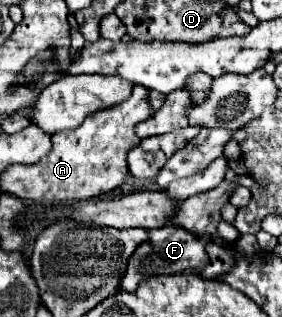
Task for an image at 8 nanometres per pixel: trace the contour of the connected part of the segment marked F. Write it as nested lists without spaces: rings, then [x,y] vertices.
[[[166,225],[166,229],[152,229],[150,233],[150,241],[144,241],[136,251],[134,257],[130,257],[130,267],[126,269],[126,279],[122,281],[122,289],[120,291],[134,291],[138,287],[138,283],[150,275],[158,275],[158,273],[180,273],[180,271],[188,271],[188,269],[204,269],[208,265],[208,253],[206,253],[206,245],[212,243],[210,235],[202,233],[192,233],[186,231],[182,227],[176,225]]]

